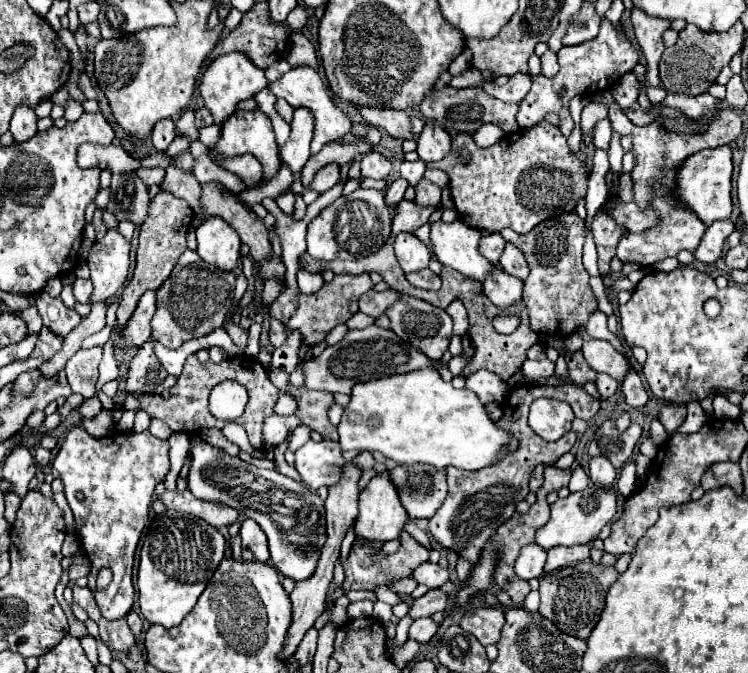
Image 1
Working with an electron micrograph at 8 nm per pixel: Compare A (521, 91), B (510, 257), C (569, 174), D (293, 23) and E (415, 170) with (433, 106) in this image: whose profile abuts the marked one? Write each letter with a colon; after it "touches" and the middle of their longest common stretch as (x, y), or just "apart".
A: touches (500, 99)
B: apart
C: touches (462, 133)
D: apart
E: apart

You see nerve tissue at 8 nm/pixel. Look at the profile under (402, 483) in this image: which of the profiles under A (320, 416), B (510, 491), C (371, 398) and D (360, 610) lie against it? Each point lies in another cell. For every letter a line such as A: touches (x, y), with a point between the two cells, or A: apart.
A: apart
B: touches (446, 494)
C: touches (422, 463)
D: apart

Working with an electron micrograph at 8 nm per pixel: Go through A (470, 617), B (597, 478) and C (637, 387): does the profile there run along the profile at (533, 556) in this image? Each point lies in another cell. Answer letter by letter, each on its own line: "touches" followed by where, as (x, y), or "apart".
A: apart
B: apart
C: apart

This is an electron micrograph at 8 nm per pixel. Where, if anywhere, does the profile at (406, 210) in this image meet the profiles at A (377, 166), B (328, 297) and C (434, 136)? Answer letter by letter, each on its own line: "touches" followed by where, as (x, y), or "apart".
A: apart
B: apart
C: apart

